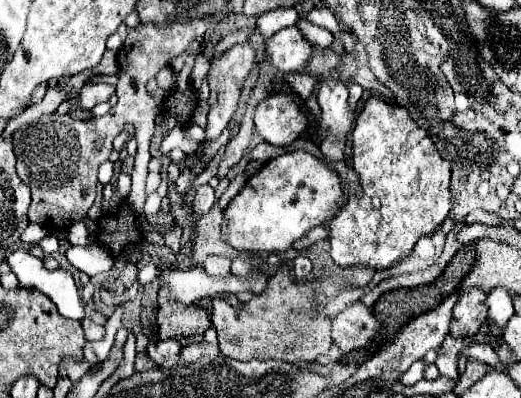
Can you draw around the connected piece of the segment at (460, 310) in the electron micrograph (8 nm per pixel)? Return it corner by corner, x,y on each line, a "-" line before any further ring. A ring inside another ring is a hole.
477,286
463,292
455,304
449,332
453,336
473,336
481,326
481,322
487,320
485,300
487,300
487,292
483,292

